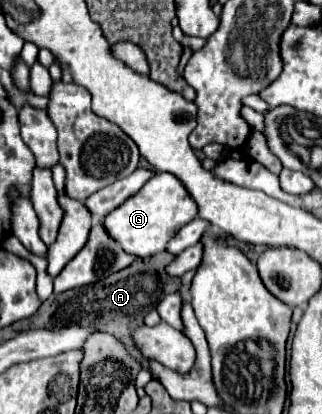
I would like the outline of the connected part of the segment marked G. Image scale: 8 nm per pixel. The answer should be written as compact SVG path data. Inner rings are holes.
M162 172L152 176L132 198L128 198L122 206L112 210L104 220L102 226L108 230L108 236L114 238L122 246L126 254L132 254L136 258L148 258L152 254L164 252L168 240L180 226L188 224L196 218L196 204L186 192L186 188L176 180L176 176Z

